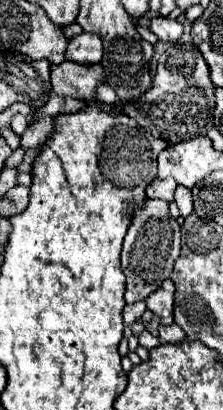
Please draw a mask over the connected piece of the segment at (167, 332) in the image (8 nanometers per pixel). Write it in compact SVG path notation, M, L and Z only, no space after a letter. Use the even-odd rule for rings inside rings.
M171 324L171 326L159 326L159 338L163 342L171 342L171 344L181 344L185 340L185 332L177 326L177 324Z

